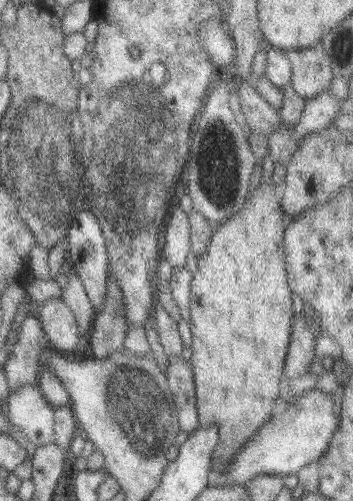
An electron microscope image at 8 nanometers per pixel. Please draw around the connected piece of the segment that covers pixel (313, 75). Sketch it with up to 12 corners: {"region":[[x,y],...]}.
{"region":[[321,43],[283,50],[290,85],[303,100],[325,91],[333,76]]}

